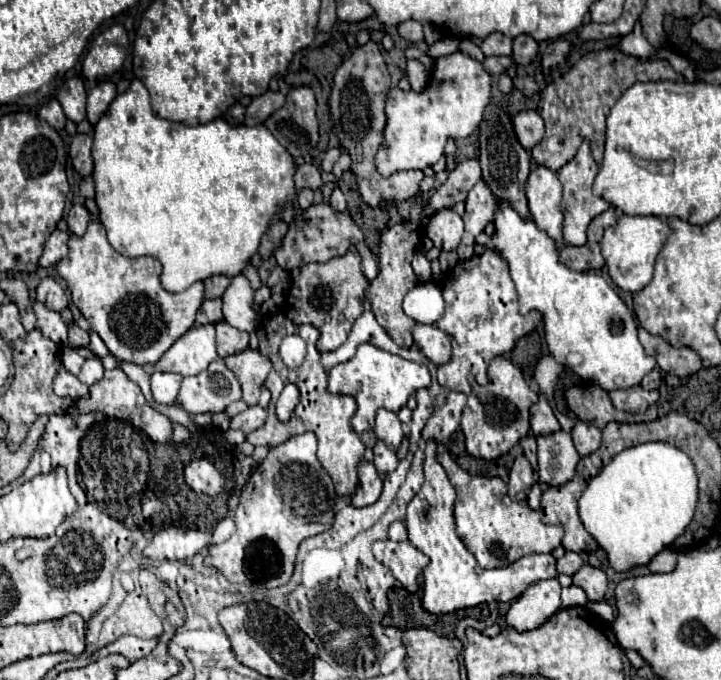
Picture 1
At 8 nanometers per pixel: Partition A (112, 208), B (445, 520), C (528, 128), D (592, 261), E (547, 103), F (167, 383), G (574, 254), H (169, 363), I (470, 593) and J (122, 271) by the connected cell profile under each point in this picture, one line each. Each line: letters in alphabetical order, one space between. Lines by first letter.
A
B I
C
D G
E
F
H
J

